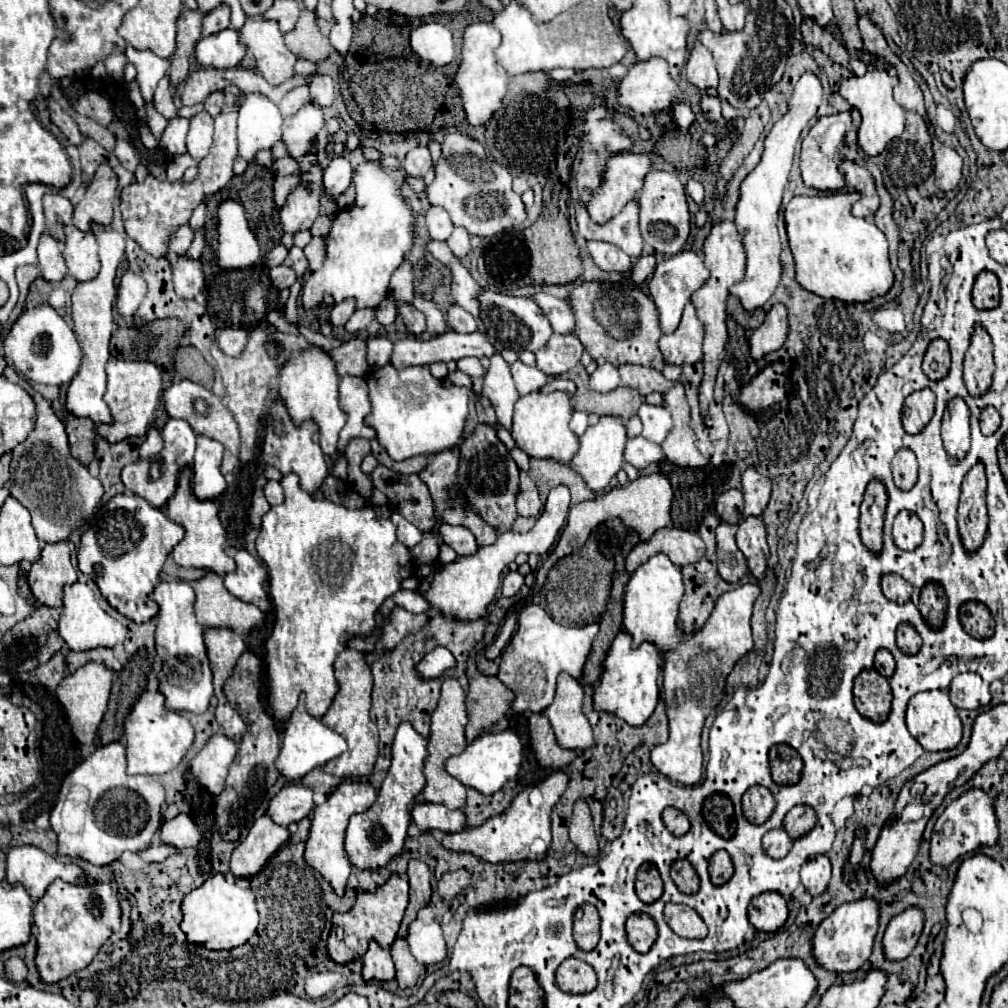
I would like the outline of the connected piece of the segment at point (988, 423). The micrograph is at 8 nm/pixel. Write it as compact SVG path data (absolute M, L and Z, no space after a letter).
M992 406L984 408L984 412L980 416L980 426L982 426L982 434L984 436L994 434L998 430L998 426L1000 426L1000 414L998 414L998 410L992 408Z

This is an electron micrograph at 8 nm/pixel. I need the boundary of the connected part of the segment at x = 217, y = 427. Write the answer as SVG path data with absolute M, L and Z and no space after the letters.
M180 380L164 392L164 406L166 406L166 412L170 418L182 418L192 426L192 430L196 434L222 442L224 444L224 462L222 462L220 470L222 470L222 474L228 474L234 470L234 466L238 464L238 454L240 454L240 430L238 430L234 416L230 414L230 410L226 410L226 406L222 404L222 400L218 396L214 396L204 386L198 386L196 382Z

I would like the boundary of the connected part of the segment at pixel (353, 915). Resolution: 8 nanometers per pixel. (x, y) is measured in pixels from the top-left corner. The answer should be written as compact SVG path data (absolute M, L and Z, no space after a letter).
M392 874L390 880L384 886L380 886L374 894L360 892L356 898L356 904L348 912L334 914L334 924L328 938L330 958L338 964L348 964L364 956L366 944L370 940L376 940L382 948L390 948L390 944L396 940L406 906L408 906L408 882L398 874Z

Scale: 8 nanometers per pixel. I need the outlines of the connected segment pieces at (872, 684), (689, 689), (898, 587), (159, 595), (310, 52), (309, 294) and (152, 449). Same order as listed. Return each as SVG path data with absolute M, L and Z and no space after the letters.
M864 670L856 676L854 706L864 718L872 722L884 722L890 714L890 702L892 690L884 676L880 676L876 670Z
M656 554L648 562L644 562L636 572L632 572L632 576L630 576L630 582L628 582L626 594L624 594L624 622L622 624L628 630L628 634L634 638L634 646L640 646L642 642L650 642L650 644L658 646L662 660L664 660L662 690L664 690L664 702L668 708L666 712L668 712L668 720L670 720L670 738L668 738L668 742L664 742L652 750L652 764L670 780L676 780L680 784L698 784L702 778L700 732L702 732L706 716L720 704L726 678L732 672L734 664L754 648L750 618L752 618L754 602L760 596L760 588L756 584L748 582L748 584L742 584L730 592L724 592L718 598L716 608L712 610L706 624L698 632L692 632L692 634L684 632L678 626L678 604L680 604L682 596L684 596L684 584L682 584L680 566L674 566L670 562L670 558L666 558L666 554Z
M888 574L882 578L882 592L888 600L898 602L898 604L906 604L912 600L912 584L906 582L902 576L898 574Z
M160 582L154 592L152 600L158 602L160 612L156 616L156 658L152 670L158 674L160 692L166 696L168 710L188 710L200 714L208 708L212 690L212 670L206 656L204 646L204 626L196 620L194 614L194 590L188 582Z
M302 8L300 20L296 28L288 34L284 34L286 46L298 54L300 58L312 60L312 62L322 62L330 54L330 42L326 36L322 36L318 22L316 22L316 12Z
M366 160L354 168L356 202L352 208L340 210L334 218L320 214L312 224L312 236L326 236L324 266L314 272L302 286L302 304L306 310L316 308L328 292L336 302L356 298L356 308L376 308L388 296L392 272L404 262L416 238L416 212L406 202L400 186L384 172L378 162Z
M150 428L142 446L140 446L140 458L150 458L150 456L158 454L162 450L162 446L164 446L164 442L162 442L160 432L156 428Z

